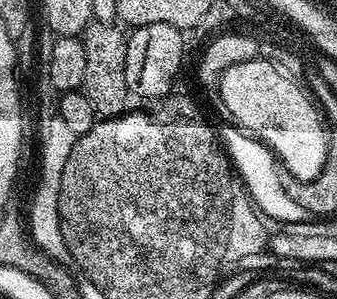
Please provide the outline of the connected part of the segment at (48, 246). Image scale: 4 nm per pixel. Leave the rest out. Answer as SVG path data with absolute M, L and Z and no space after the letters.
M61 117L50 120L49 127L38 129L40 136L40 182L36 185L36 194L32 197L32 206L26 213L26 225L30 230L30 240L50 259L54 259L59 265L68 265L72 256L62 239L60 230L60 220L58 219L58 187L62 179L62 167L66 167L66 159L70 159L70 151L74 147L77 134L70 131L68 126Z

